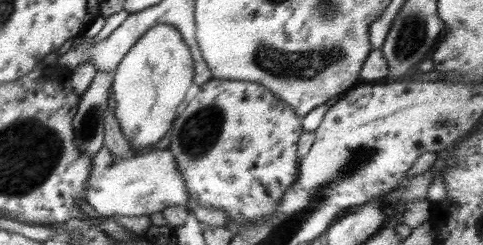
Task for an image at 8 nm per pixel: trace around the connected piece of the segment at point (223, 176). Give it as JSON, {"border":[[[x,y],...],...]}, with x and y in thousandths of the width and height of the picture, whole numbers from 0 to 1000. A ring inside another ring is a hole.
{"border":[[[437,318],[381,441],[373,441],[354,514],[350,616],[373,690],[398,845],[433,841],[474,873],[476,931],[561,894],[573,869],[586,784],[619,710],[615,580],[627,543],[623,482],[573,388],[534,339]]]}

